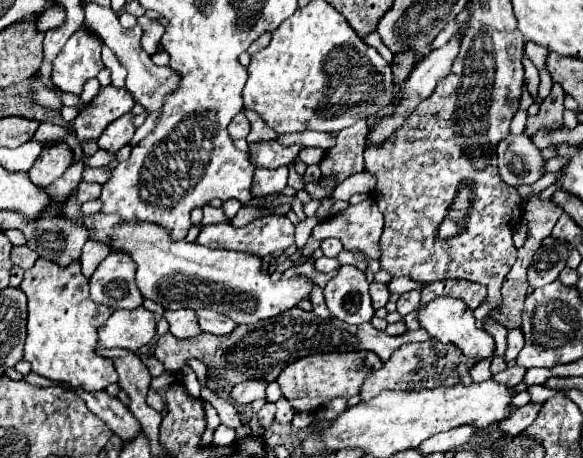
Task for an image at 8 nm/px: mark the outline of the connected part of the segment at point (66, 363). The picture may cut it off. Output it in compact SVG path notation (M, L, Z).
M38 258L36 264L24 272L20 284L28 298L28 336L24 344L24 360L32 364L32 372L56 382L68 382L72 388L82 386L88 392L104 390L118 380L114 362L96 354L96 330L110 318L104 304L94 304L88 296L88 278L80 270L80 262L66 268Z

